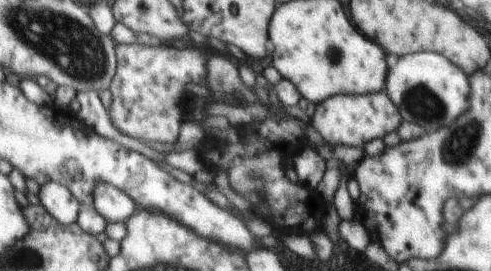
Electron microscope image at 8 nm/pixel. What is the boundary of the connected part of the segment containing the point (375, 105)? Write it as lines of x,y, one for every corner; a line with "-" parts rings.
376,91
358,95
327,96
326,100
315,104
314,112
307,121
327,146
346,145
362,148
368,141
382,138
390,131
396,131
402,119
398,109
388,99
388,95
384,91

